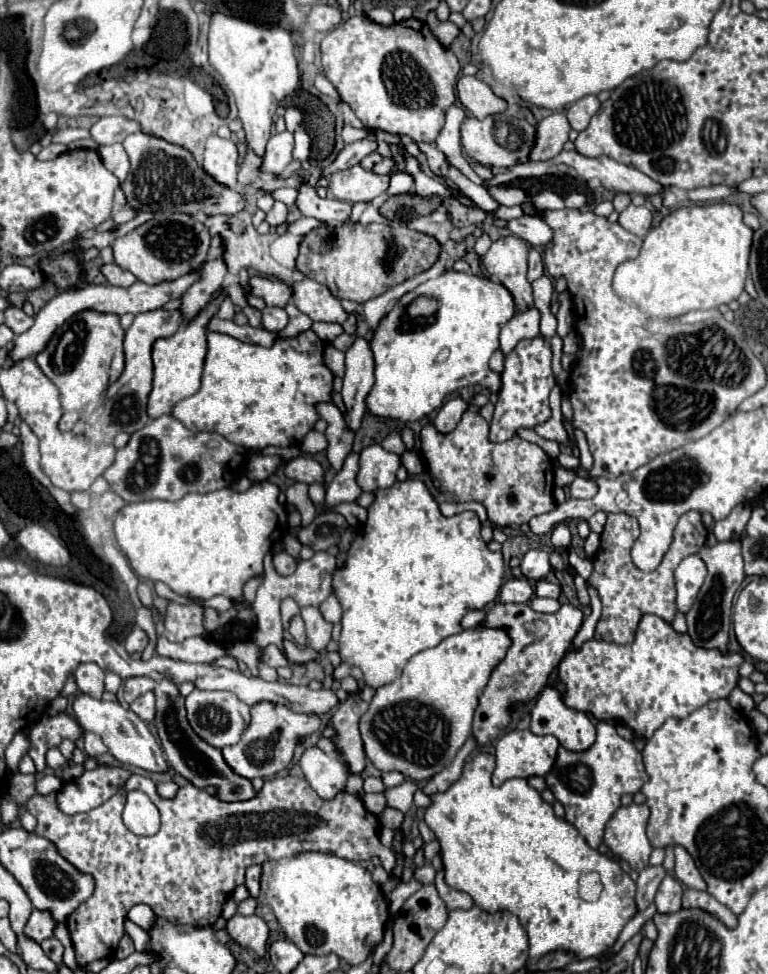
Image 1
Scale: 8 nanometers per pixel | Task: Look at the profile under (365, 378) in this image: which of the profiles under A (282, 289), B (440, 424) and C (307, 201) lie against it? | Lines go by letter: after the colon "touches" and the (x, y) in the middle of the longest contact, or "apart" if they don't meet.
A: apart
B: apart
C: apart

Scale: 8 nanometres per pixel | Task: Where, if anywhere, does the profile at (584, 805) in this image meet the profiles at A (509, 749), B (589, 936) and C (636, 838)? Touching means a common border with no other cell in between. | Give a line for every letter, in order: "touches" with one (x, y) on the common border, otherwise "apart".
A: touches (555, 761)
B: touches (580, 834)
C: touches (607, 822)

